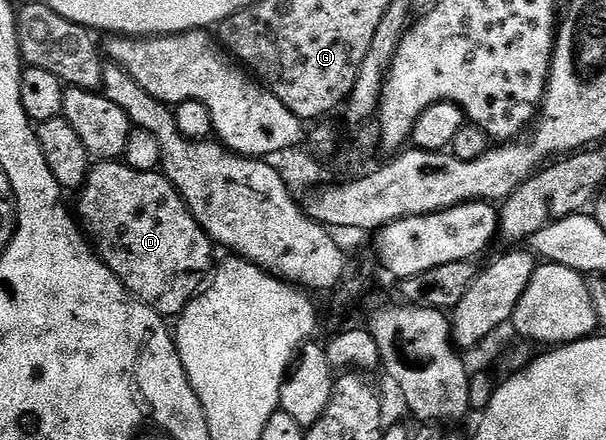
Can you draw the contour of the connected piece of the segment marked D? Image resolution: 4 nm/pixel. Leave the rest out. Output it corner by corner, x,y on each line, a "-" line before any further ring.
120,159
100,161
99,163
93,164
92,168
89,169
88,178
83,189
79,190
78,197
80,197
78,221
92,248
96,250
96,256
106,263
106,267
110,267
110,271
114,271
116,278
127,287
132,296
137,297
142,303
149,305
155,313
160,314
165,319
179,318
180,314
184,312
184,309
191,301
195,297
200,296
202,290
205,288
206,282
209,280
210,274
213,272
214,260
212,261
212,249
214,250
214,242
194,219
194,215
188,210
186,203
180,198
180,193
168,182
168,178
164,176
163,172
147,173
146,171
134,171

